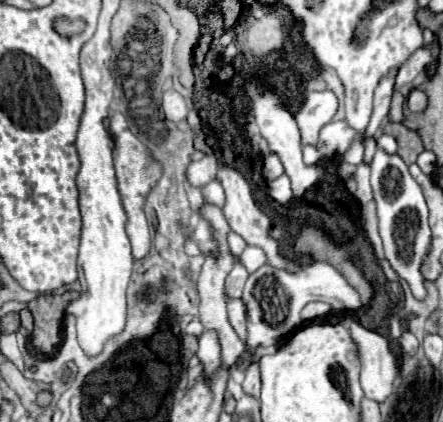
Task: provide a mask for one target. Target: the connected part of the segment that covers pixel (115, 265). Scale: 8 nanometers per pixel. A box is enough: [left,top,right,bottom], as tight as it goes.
[75,38,133,354]

